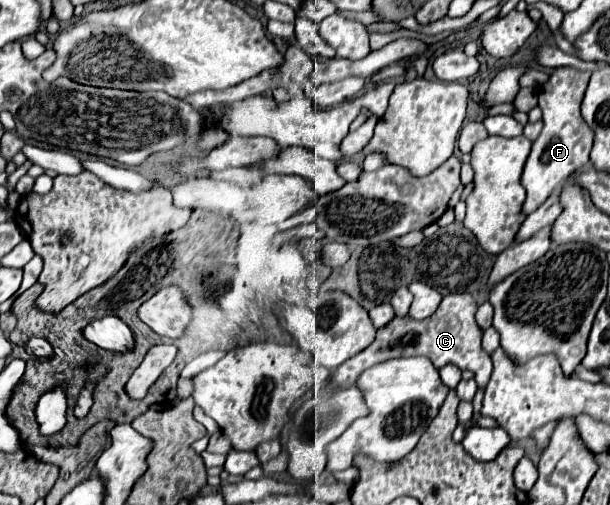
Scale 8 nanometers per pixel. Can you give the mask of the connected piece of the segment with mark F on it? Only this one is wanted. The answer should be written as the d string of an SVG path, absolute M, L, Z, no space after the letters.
M563 67L563 69L557 69L551 73L549 81L539 87L539 107L543 111L543 121L545 121L545 127L541 131L541 135L533 141L533 147L531 147L531 153L527 157L527 163L525 163L525 169L523 169L523 177L521 177L521 183L523 187L527 189L527 199L523 203L523 215L531 215L541 203L545 203L545 199L565 183L565 179L573 173L573 171L579 171L583 169L587 163L589 163L589 151L591 151L591 143L593 143L593 131L589 131L589 125L583 121L581 117L581 101L583 101L583 95L585 95L585 89L587 89L587 83L589 83L589 77L591 73L585 73L585 71L577 71L573 67Z

